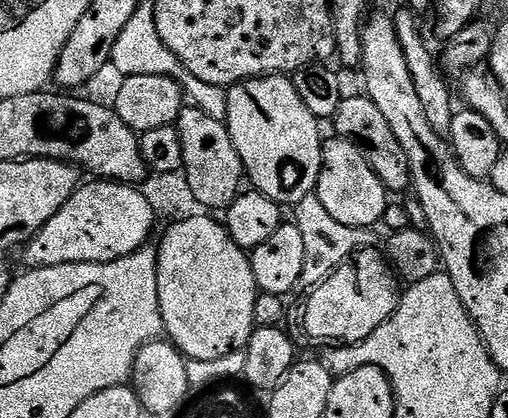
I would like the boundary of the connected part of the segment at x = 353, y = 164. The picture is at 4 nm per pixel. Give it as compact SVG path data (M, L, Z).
M331 139L323 141L324 165L314 194L322 202L322 206L326 206L326 211L330 218L334 218L334 222L342 222L342 226L347 228L369 230L368 228L383 221L390 203L390 193L378 174L374 174L358 146L354 146L349 140Z

